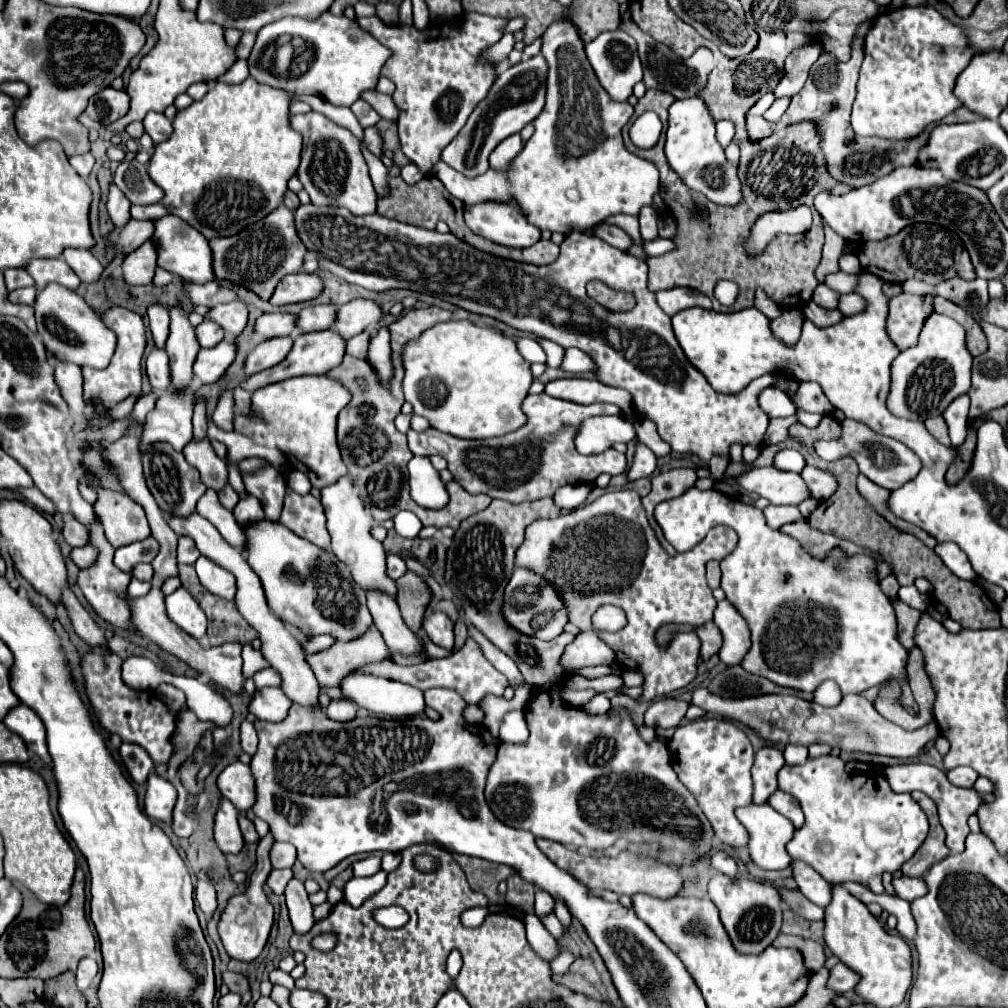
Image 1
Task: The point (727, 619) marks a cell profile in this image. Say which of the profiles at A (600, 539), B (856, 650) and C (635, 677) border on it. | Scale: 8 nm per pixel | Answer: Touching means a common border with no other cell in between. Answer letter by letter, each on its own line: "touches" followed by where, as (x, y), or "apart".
A: touches (713, 611)
B: touches (747, 624)
C: apart

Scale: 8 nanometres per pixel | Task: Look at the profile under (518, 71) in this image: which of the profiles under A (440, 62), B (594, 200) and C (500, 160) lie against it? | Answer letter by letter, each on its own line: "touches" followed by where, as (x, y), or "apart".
A: touches (470, 114)
B: touches (546, 87)
C: touches (498, 144)

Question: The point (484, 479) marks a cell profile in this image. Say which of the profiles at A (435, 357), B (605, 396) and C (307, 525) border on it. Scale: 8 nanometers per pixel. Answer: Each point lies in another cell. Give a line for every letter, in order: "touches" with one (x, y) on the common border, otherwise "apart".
A: touches (489, 437)
B: touches (581, 403)
C: apart

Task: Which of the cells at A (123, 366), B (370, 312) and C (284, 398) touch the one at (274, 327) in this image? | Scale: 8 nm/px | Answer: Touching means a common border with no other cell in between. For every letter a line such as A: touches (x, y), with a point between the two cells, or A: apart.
A: apart
B: apart
C: apart

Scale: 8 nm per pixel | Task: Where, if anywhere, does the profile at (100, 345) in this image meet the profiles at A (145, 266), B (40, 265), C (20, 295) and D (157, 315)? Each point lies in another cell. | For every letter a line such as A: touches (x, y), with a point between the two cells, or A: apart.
A: apart
B: touches (59, 284)
C: touches (35, 299)
D: apart

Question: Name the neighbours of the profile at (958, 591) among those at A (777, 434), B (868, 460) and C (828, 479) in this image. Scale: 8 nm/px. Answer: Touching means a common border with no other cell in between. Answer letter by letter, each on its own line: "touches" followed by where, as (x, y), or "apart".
A: touches (788, 433)
B: touches (838, 458)
C: touches (832, 473)

